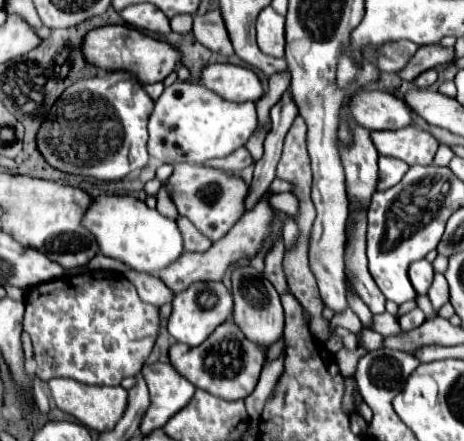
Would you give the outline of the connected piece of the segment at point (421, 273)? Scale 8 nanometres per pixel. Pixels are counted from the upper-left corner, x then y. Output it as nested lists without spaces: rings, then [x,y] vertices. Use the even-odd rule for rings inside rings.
[[[419,259],[419,261],[413,261],[411,267],[409,267],[409,279],[415,287],[415,291],[419,295],[425,295],[429,285],[433,283],[433,267],[427,259]]]

